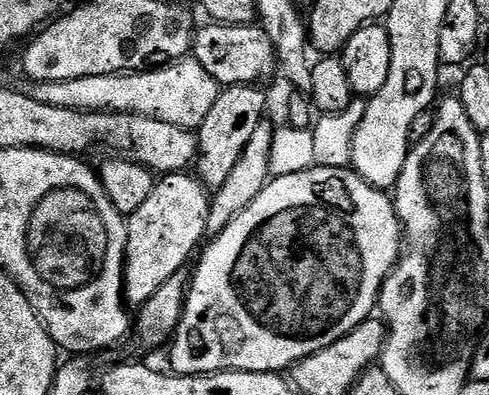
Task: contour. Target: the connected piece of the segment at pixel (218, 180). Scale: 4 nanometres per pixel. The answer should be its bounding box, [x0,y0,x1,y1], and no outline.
[197,85,267,191]

